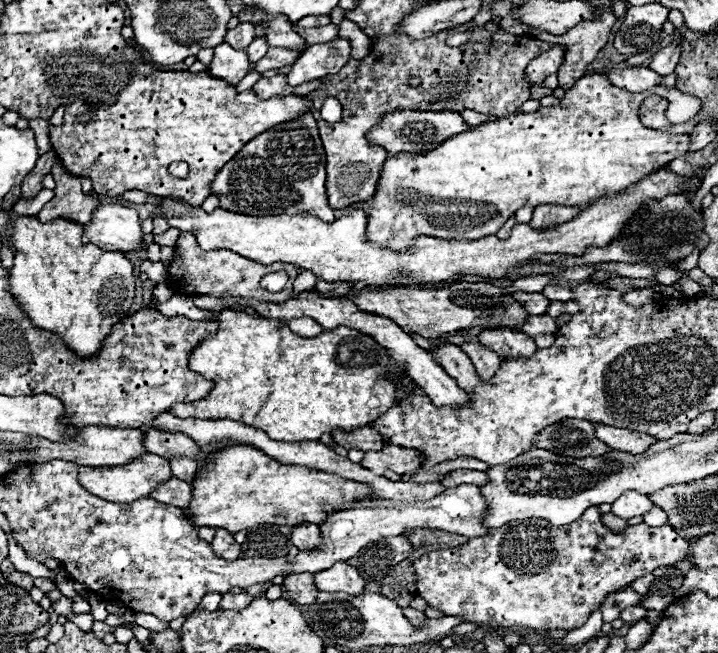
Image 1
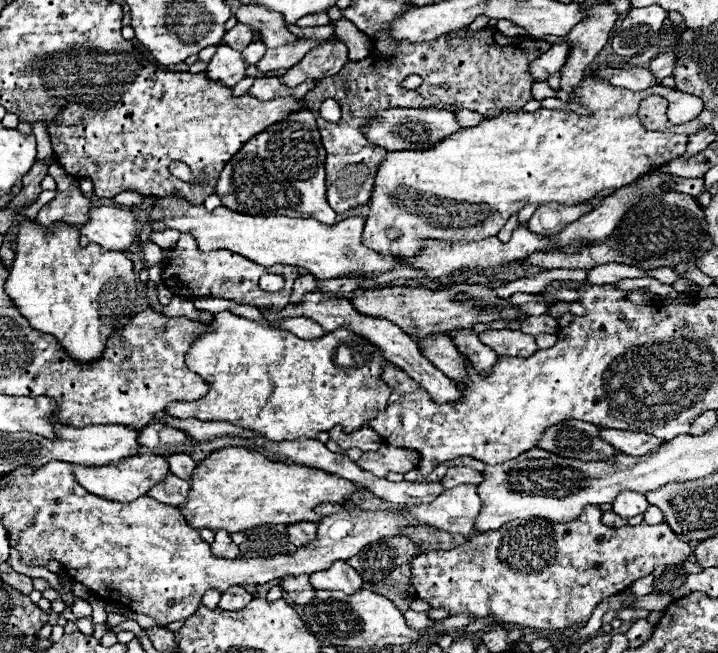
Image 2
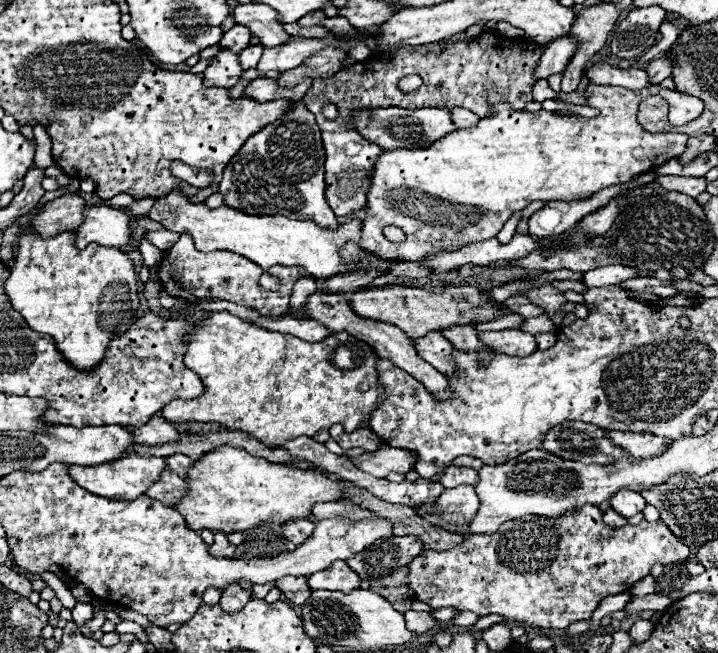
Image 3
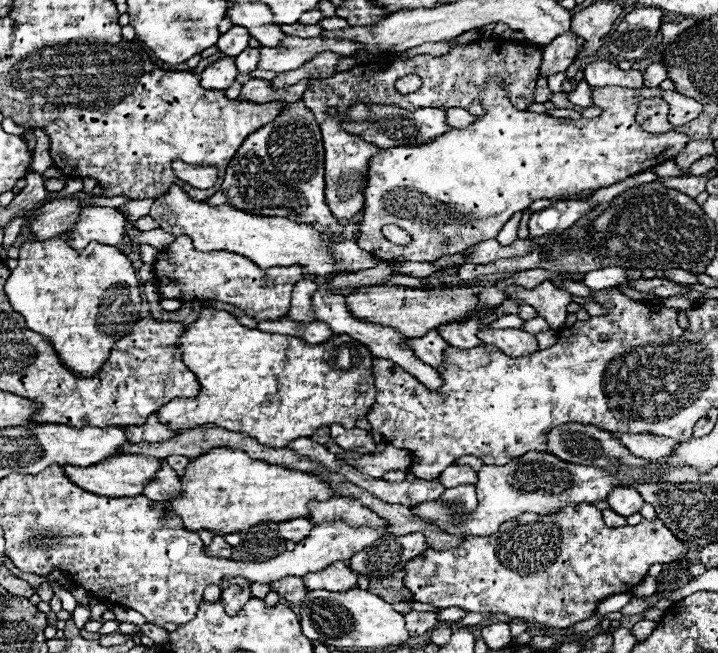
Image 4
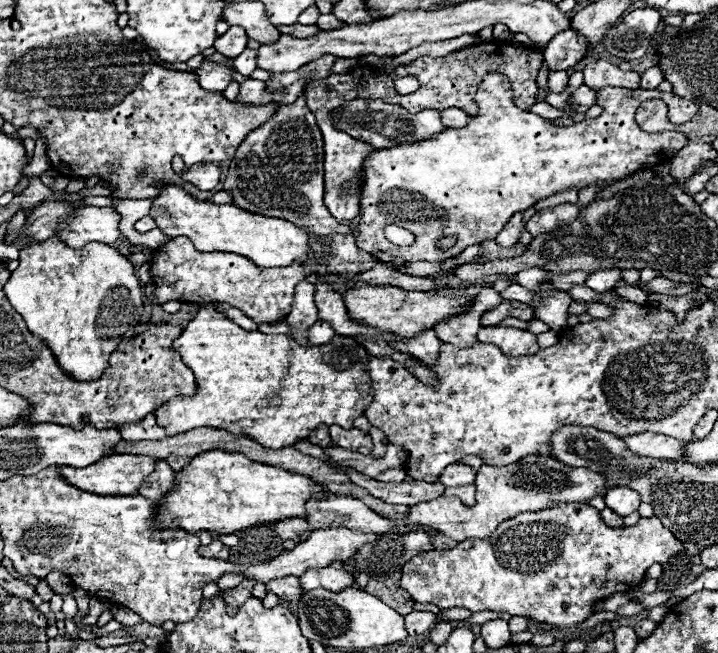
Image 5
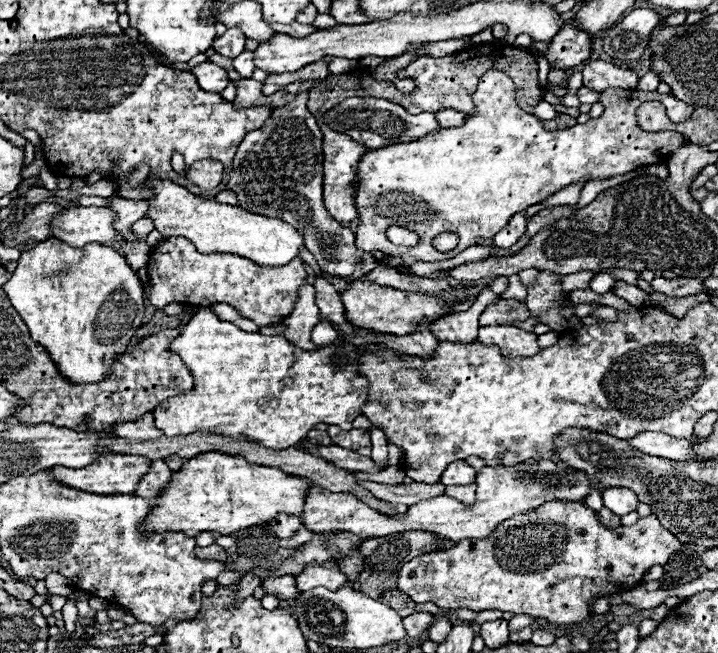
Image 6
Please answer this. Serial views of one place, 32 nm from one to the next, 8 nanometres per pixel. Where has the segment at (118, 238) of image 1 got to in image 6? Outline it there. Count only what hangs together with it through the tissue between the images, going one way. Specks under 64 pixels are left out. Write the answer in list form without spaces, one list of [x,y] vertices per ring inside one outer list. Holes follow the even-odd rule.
[[[72,206],[60,214],[60,218],[54,218],[52,236],[74,248],[82,248],[90,242],[110,244],[118,238],[114,220],[116,212],[110,208]]]

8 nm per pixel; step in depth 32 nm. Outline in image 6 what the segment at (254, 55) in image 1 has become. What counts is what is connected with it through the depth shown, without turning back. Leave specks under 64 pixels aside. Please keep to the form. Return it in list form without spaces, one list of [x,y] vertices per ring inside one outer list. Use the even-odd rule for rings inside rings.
[[[244,50],[240,56],[234,58],[234,68],[242,78],[250,78],[254,72],[254,52],[252,50]]]

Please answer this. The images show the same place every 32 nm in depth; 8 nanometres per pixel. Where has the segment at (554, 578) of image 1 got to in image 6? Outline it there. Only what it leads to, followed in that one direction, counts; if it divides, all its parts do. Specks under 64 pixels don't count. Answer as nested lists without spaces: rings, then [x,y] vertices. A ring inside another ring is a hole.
[[[548,502],[548,506],[540,506],[540,510],[516,514],[516,518],[500,522],[500,526],[484,540],[466,538],[450,550],[436,550],[412,558],[412,562],[400,568],[398,590],[406,592],[418,604],[434,602],[446,610],[468,608],[474,612],[500,610],[528,614],[538,620],[566,626],[584,622],[590,616],[592,598],[636,588],[650,566],[666,564],[670,554],[678,552],[680,546],[680,540],[666,530],[654,514],[640,518],[634,526],[606,528],[598,522],[596,510],[582,502]]]

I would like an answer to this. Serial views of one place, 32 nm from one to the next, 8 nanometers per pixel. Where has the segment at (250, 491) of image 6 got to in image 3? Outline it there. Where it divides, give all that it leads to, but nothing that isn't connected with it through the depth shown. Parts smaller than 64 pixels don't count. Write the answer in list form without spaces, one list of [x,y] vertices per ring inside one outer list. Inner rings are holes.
[[[224,448],[224,450],[214,450],[212,454],[206,454],[200,458],[200,462],[194,462],[194,466],[188,472],[188,492],[182,502],[178,502],[174,508],[184,516],[186,524],[192,530],[224,530],[226,534],[232,532],[244,532],[256,524],[262,522],[274,522],[274,524],[286,524],[294,522],[300,518],[308,518],[316,522],[316,516],[312,514],[312,506],[318,502],[332,502],[332,500],[342,500],[346,498],[344,492],[348,488],[348,482],[344,480],[332,480],[320,470],[302,470],[296,466],[280,466],[272,464],[264,458],[256,458],[248,454],[246,450],[240,448]]]

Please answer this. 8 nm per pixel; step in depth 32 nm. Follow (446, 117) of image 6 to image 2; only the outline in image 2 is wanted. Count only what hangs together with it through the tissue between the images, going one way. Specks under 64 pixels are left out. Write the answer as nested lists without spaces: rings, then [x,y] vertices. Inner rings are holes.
[[[456,110],[456,116],[460,118],[460,124],[464,126],[464,128],[470,128],[470,126],[476,126],[476,124],[480,124],[482,120],[486,120],[486,116],[482,116],[482,114],[476,114],[476,112],[472,112],[472,110]]]

